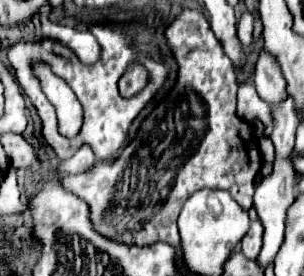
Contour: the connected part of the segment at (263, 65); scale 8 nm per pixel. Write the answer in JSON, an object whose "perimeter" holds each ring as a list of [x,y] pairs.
{"perimeter":[[[265,49],[259,55],[259,61],[255,65],[255,89],[263,101],[279,103],[287,97],[285,91],[285,77],[281,77],[281,69],[277,69],[277,61],[265,53]]]}

